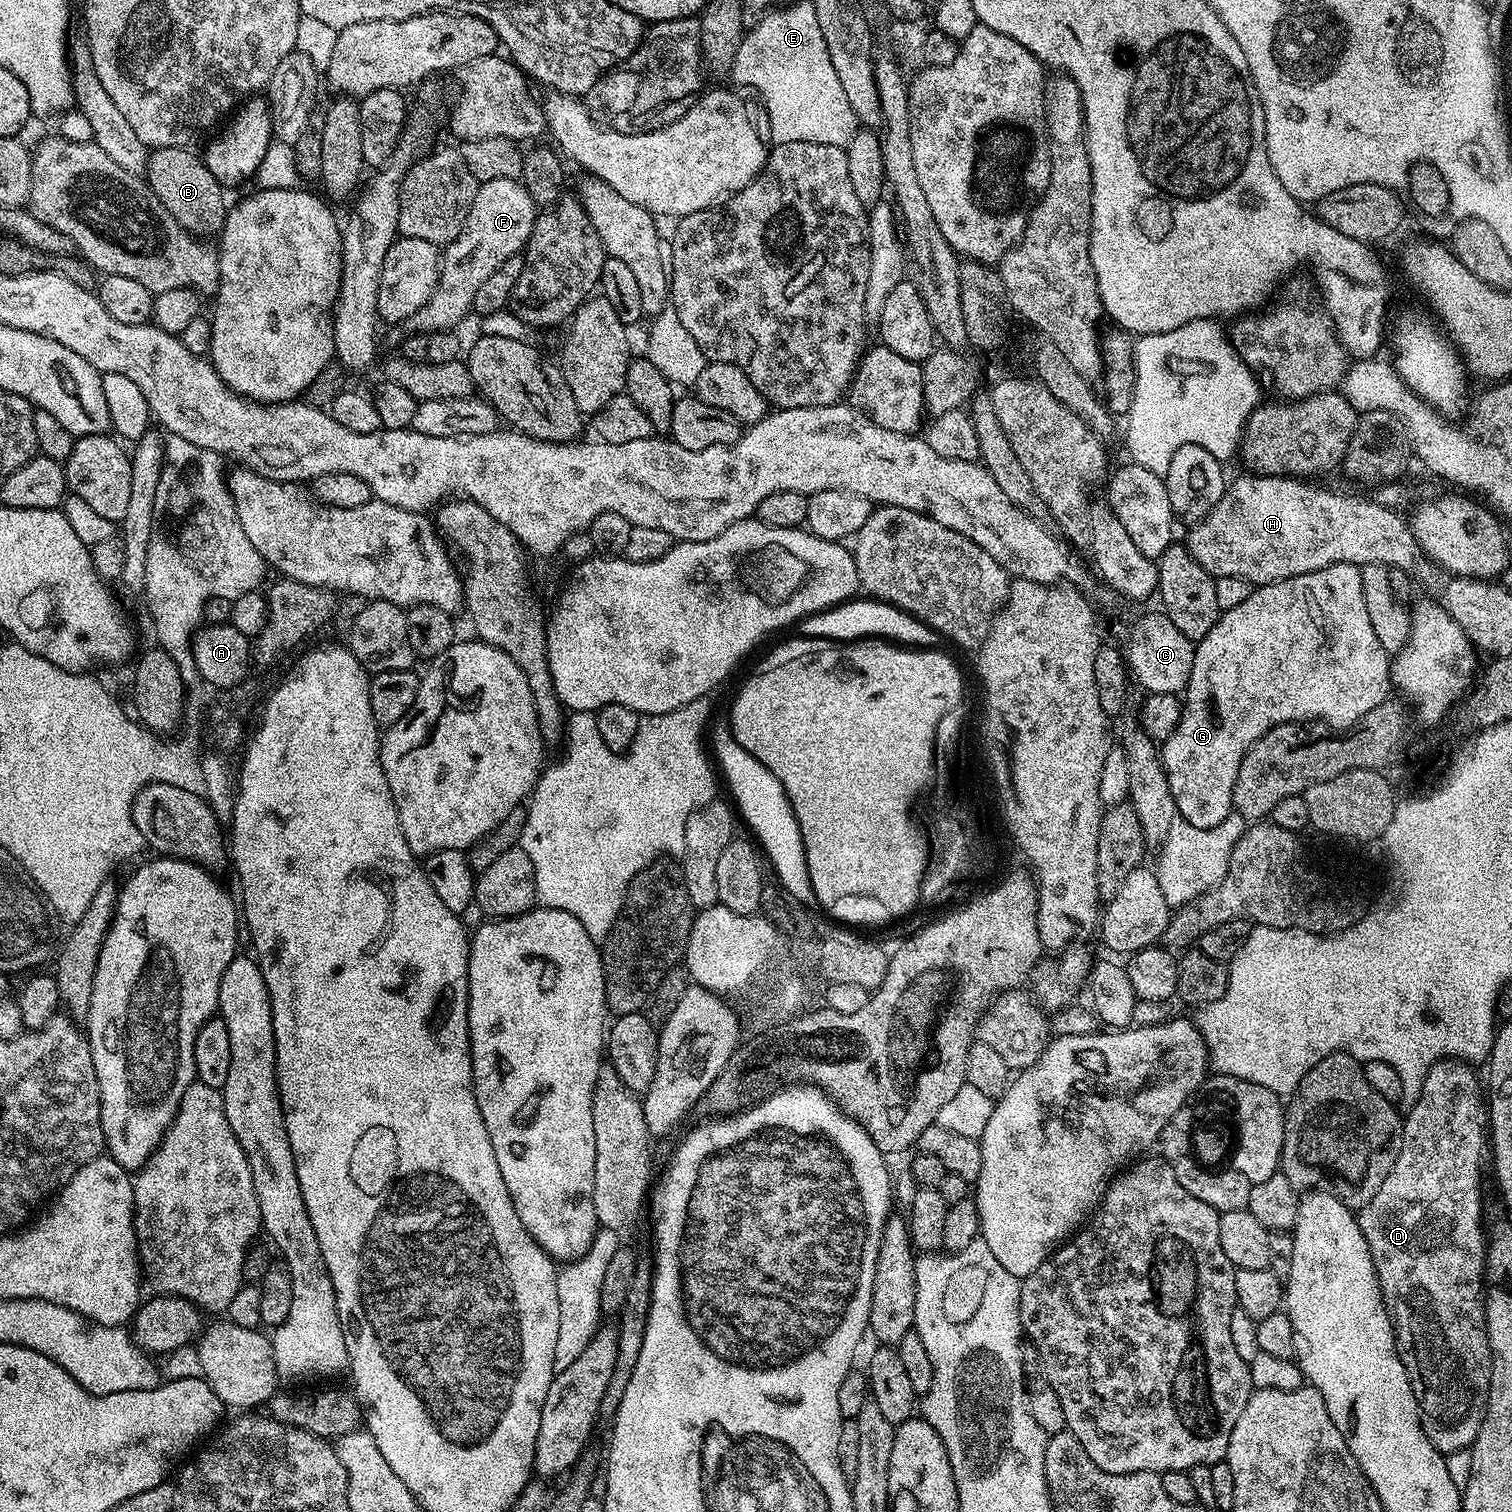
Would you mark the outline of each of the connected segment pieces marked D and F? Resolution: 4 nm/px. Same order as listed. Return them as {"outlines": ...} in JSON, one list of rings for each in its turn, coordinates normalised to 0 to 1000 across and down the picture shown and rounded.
{"outlines":[[[[953,702],[950,704],[946,710],[943,710],[943,716],[939,722],[939,726],[933,728],[934,733],[928,739],[929,749],[927,758],[923,764],[919,776],[917,776],[917,782],[906,792],[903,798],[899,800],[899,813],[903,819],[903,824],[906,832],[909,835],[910,845],[913,849],[913,855],[915,859],[915,866],[921,873],[921,882],[923,883],[923,895],[926,896],[927,903],[931,909],[931,913],[937,923],[939,931],[939,940],[942,944],[943,951],[954,961],[967,960],[973,958],[976,953],[978,946],[981,940],[981,933],[984,929],[985,919],[985,909],[987,908],[987,894],[984,887],[984,880],[981,876],[981,858],[983,856],[983,845],[981,843],[981,832],[983,830],[983,810],[981,812],[981,791],[979,789],[979,772],[983,770],[983,744],[985,739],[983,735],[983,728],[980,724],[980,714],[974,710],[974,704],[971,702]]],[[[321,119],[317,122],[313,128],[313,134],[308,142],[308,147],[303,155],[294,165],[291,171],[291,183],[288,187],[288,193],[278,204],[269,213],[271,220],[273,220],[293,220],[301,218],[301,214],[307,212],[307,208],[312,206],[313,194],[316,194],[316,189],[335,173],[335,171],[342,169],[353,155],[353,149],[356,142],[356,137],[351,132],[351,128],[347,125],[344,119]]]]}

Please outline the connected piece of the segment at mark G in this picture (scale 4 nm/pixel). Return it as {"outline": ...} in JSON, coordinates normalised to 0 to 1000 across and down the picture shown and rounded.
{"outline":[[[880,373],[866,380],[829,388],[827,396],[824,396],[824,398],[816,401],[816,403],[807,405],[806,411],[800,417],[800,419],[798,419],[792,424],[790,430],[788,445],[786,449],[786,454],[782,458],[780,477],[776,485],[774,485],[769,490],[767,505],[770,507],[771,513],[772,513],[774,525],[778,531],[779,540],[791,547],[806,547],[815,537],[815,523],[816,517],[819,515],[820,505],[827,496],[827,493],[829,493],[829,491],[835,488],[835,485],[845,481],[846,479],[860,478],[875,478],[878,481],[884,483],[894,482],[895,479],[899,478],[903,474],[905,474],[906,470],[909,470],[909,467],[919,462],[921,455],[919,433],[914,430],[914,425],[911,425],[911,419],[909,419],[909,413],[906,411],[906,405],[903,403],[903,396],[901,394],[901,380],[899,375],[896,373]]]}

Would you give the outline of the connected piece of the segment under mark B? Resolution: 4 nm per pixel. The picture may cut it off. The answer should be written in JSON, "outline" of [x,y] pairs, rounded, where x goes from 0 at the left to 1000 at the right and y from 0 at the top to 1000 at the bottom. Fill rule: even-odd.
{"outline":[[[124,97],[120,98],[101,98],[98,101],[98,113],[97,121],[98,126],[115,142],[115,144],[123,153],[133,157],[137,157],[137,153],[145,154],[148,149],[149,134],[148,135],[149,125],[143,121],[138,114],[134,105],[130,103]]]}

